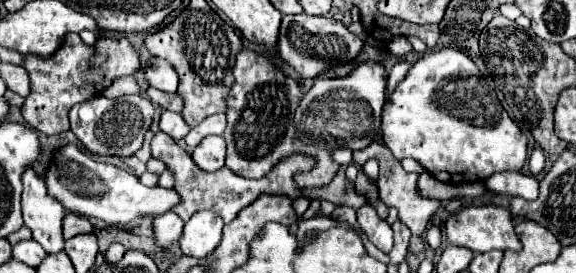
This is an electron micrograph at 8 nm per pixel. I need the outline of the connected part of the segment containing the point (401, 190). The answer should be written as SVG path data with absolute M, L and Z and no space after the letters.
M371 142L371 146L363 148L363 150L355 150L353 152L353 164L355 166L363 166L369 158L377 158L379 160L380 178L377 181L378 192L381 200L391 208L395 206L399 210L399 220L409 228L415 236L423 236L427 224L429 224L429 218L437 212L437 208L441 206L439 200L433 200L433 198L423 198L419 194L419 188L417 188L417 174L411 174L411 172L405 172L401 162L393 158L391 150L383 144L377 144L377 142Z

